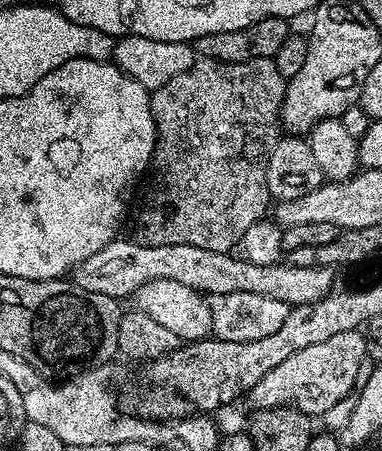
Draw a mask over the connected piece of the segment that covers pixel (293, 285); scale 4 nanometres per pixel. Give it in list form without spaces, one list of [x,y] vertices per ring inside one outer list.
[[[116,238],[101,250],[91,252],[89,258],[74,268],[73,282],[85,290],[93,290],[93,294],[124,298],[134,295],[151,280],[172,280],[181,282],[181,286],[189,286],[195,292],[214,296],[233,292],[265,294],[288,306],[315,304],[329,295],[336,283],[331,273],[334,271],[321,264],[297,266],[280,262],[257,266],[246,258],[236,256],[231,252],[214,252],[201,246],[145,246],[131,238]]]

